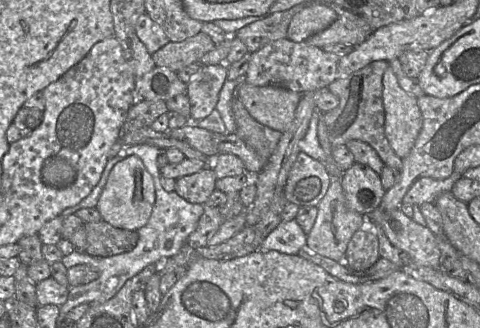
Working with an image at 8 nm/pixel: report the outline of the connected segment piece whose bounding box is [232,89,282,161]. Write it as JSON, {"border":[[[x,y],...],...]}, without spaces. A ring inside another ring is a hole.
{"border":[[[235,89],[232,94],[232,111],[236,124],[235,135],[260,158],[268,161],[282,133],[262,125],[248,113],[239,98],[239,89]]]}

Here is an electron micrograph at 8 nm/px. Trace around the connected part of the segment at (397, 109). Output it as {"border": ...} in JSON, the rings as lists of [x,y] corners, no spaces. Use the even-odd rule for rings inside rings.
{"border":[[[391,66],[383,75],[385,136],[396,155],[404,159],[411,151],[422,128],[418,98],[405,92]]]}

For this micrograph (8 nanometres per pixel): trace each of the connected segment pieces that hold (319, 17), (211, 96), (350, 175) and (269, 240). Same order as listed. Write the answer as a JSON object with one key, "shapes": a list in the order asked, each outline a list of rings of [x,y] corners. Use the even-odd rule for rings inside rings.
{"shapes":[[[[310,3],[292,18],[287,38],[296,43],[307,41],[313,35],[327,29],[338,17],[330,5]]],[[[228,65],[203,66],[186,84],[190,102],[189,120],[198,122],[216,109],[218,97],[227,80]]],[[[358,163],[343,172],[340,181],[349,209],[365,217],[380,206],[386,192],[380,175]]],[[[295,219],[286,222],[282,221],[264,238],[260,249],[296,255],[306,246],[306,241],[307,234],[305,234]]]]}

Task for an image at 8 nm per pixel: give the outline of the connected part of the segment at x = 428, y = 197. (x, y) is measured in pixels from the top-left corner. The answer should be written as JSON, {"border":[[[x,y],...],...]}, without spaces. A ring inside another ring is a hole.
{"border":[[[457,171],[442,180],[422,177],[410,187],[403,198],[402,205],[420,206],[423,203],[434,203],[441,194],[451,192],[453,186],[461,177],[462,174]]]}

